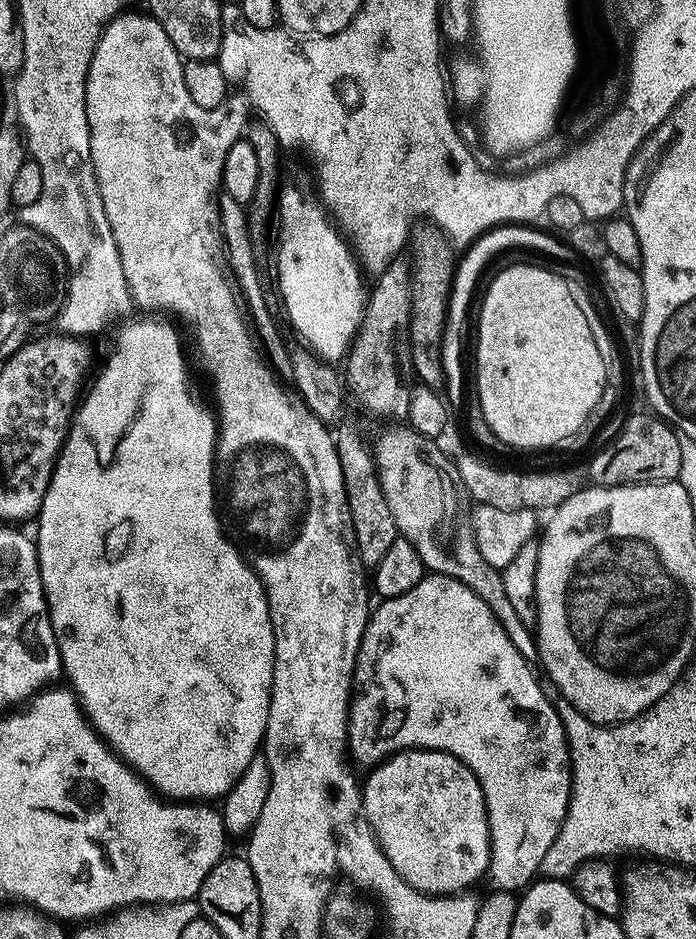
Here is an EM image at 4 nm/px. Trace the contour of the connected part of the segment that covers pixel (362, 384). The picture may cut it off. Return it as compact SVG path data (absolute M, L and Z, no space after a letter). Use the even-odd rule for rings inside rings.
M404 258L391 260L384 271L375 277L376 285L371 285L370 295L366 300L364 321L356 334L352 347L346 357L346 388L351 399L356 400L368 412L376 416L407 417L410 410L410 394L414 387L412 370L412 347L410 346L410 328L412 326L412 276L413 265Z

